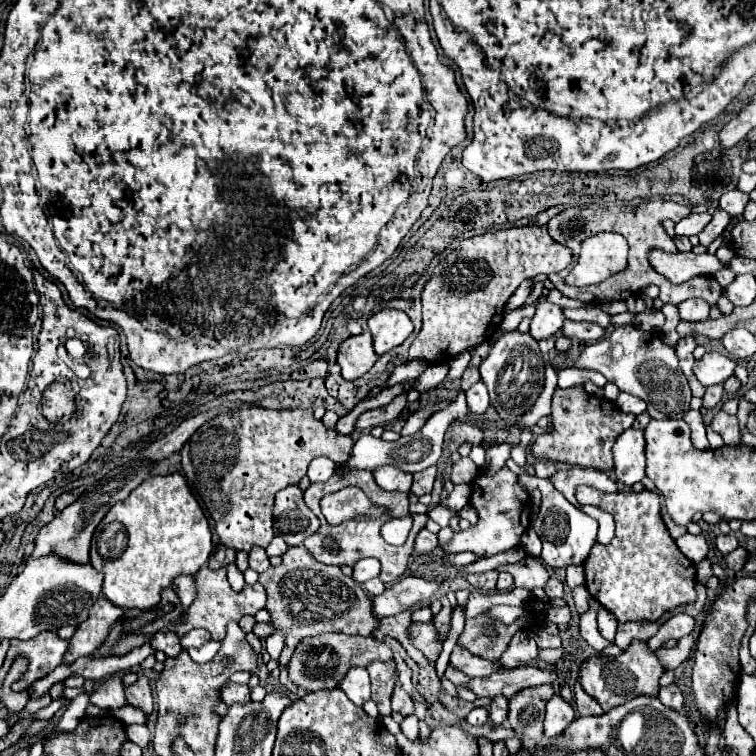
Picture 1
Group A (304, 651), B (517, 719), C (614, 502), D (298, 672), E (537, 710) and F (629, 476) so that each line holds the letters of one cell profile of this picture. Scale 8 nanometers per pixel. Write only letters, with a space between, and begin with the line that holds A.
A D
B E
C
F

